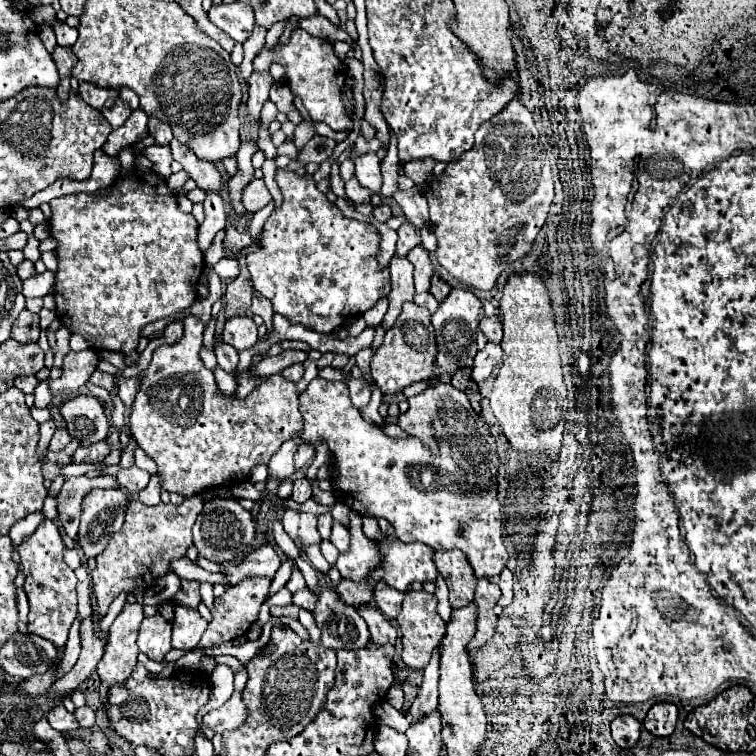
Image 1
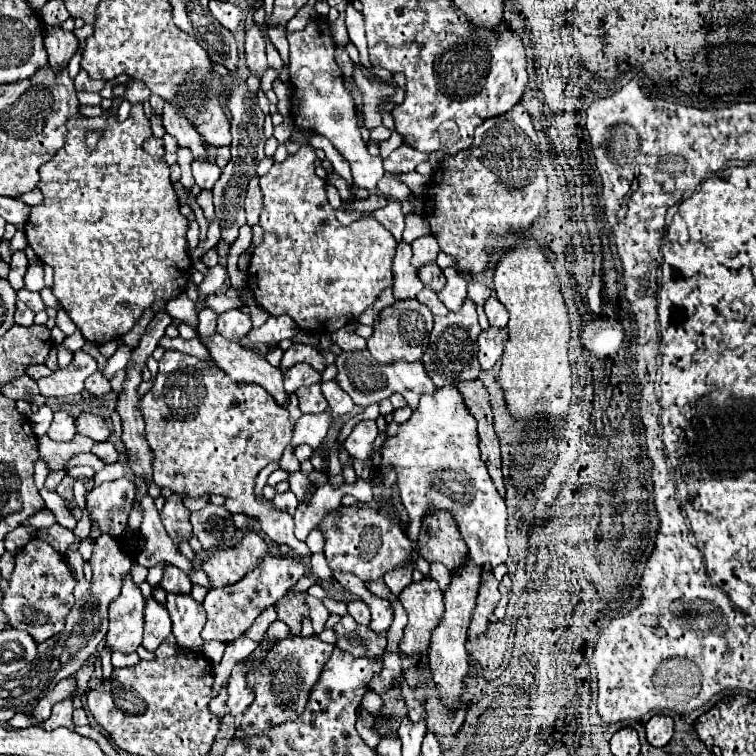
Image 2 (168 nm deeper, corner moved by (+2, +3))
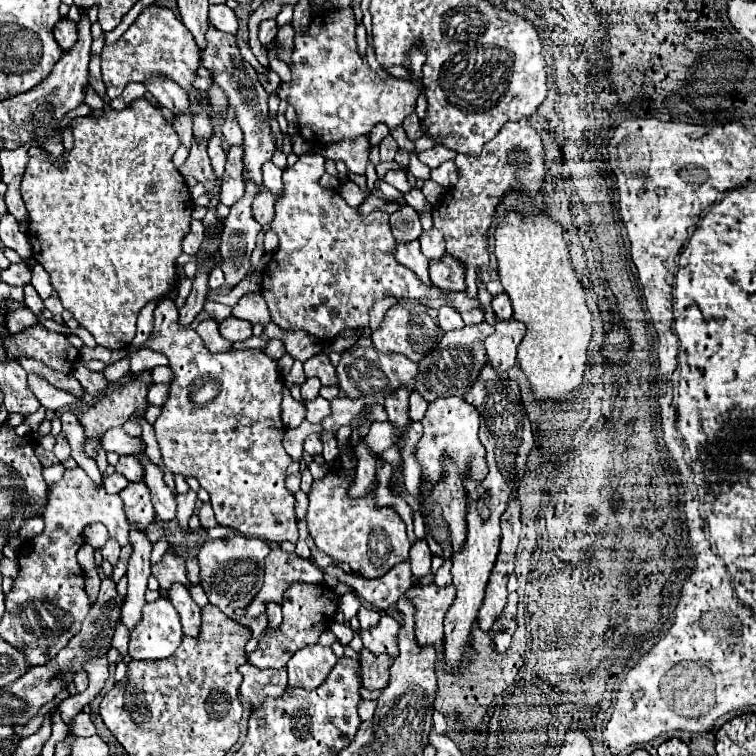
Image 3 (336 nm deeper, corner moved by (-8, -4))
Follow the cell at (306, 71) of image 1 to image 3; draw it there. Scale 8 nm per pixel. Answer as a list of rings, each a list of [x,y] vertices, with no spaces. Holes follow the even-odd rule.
[[[335,9],[335,11],[317,11],[307,33],[295,35],[295,47],[293,47],[293,79],[291,83],[281,83],[277,89],[277,95],[281,99],[287,99],[295,111],[299,121],[299,133],[303,139],[307,139],[311,145],[329,145],[337,143],[341,139],[357,139],[359,135],[369,133],[377,123],[387,123],[389,130],[401,125],[403,119],[415,109],[415,99],[421,91],[421,67],[425,63],[425,55],[419,49],[413,49],[409,53],[407,69],[413,73],[413,81],[403,79],[387,79],[381,81],[369,65],[365,65],[359,57],[357,43],[355,43],[355,17],[353,11],[347,9]]]

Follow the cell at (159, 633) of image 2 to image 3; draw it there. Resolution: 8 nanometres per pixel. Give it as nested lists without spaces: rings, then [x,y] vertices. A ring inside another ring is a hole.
[[[159,597],[143,607],[143,623],[135,627],[129,641],[129,655],[133,659],[163,659],[173,655],[181,643],[181,621],[175,607]]]

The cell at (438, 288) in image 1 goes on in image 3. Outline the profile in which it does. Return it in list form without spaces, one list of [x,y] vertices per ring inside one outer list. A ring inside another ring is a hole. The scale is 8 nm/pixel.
[[[445,255],[443,259],[429,263],[429,275],[435,287],[445,291],[465,291],[465,269],[459,261]]]

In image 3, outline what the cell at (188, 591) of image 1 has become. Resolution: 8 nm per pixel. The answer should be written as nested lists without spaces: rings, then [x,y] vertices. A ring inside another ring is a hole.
[[[165,555],[157,565],[151,567],[151,573],[159,581],[161,589],[171,589],[173,583],[183,583],[187,589],[191,587],[189,579],[187,579],[185,561],[177,555]]]

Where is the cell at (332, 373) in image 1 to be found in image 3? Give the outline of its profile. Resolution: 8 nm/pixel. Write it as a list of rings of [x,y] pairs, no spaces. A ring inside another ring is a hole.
[[[309,377],[301,385],[301,397],[303,397],[303,401],[313,401],[319,395],[319,387],[321,387],[321,381],[315,379],[315,377]]]

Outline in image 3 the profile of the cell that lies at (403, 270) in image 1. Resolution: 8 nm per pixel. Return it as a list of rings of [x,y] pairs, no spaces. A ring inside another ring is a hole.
[[[417,241],[399,243],[399,245],[397,245],[397,251],[395,251],[395,259],[397,259],[401,265],[409,267],[409,269],[419,277],[419,281],[421,281],[423,285],[433,287],[433,283],[431,283],[431,279],[429,279],[429,271],[427,271],[429,261],[427,261],[427,259],[423,257],[423,253],[419,251],[419,243],[417,243]]]

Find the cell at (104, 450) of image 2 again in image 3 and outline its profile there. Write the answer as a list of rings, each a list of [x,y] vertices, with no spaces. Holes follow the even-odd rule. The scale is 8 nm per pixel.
[[[133,455],[119,457],[115,471],[125,475],[129,481],[141,481],[141,477],[143,477],[143,467],[139,467],[139,461]]]

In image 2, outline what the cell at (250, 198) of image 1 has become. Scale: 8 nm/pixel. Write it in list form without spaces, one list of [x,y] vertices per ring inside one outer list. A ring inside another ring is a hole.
[[[253,176],[253,180],[247,186],[247,196],[245,196],[247,224],[251,224],[251,226],[259,224],[261,208],[263,208],[263,196],[261,196],[261,188],[259,188],[259,176]]]

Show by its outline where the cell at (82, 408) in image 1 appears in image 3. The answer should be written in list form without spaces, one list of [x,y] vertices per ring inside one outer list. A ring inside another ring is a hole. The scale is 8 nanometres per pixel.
[[[113,427],[101,435],[101,445],[109,453],[133,455],[139,447],[143,447],[143,441],[139,437],[129,437],[121,427]]]

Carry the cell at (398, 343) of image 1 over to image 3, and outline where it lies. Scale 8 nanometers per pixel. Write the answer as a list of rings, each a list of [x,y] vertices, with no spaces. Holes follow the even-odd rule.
[[[399,301],[393,305],[387,315],[383,317],[383,323],[373,331],[373,347],[381,353],[401,353],[409,357],[411,361],[419,363],[429,351],[433,351],[439,341],[443,339],[443,329],[437,323],[437,309],[431,309],[427,305],[421,305],[419,301]]]

